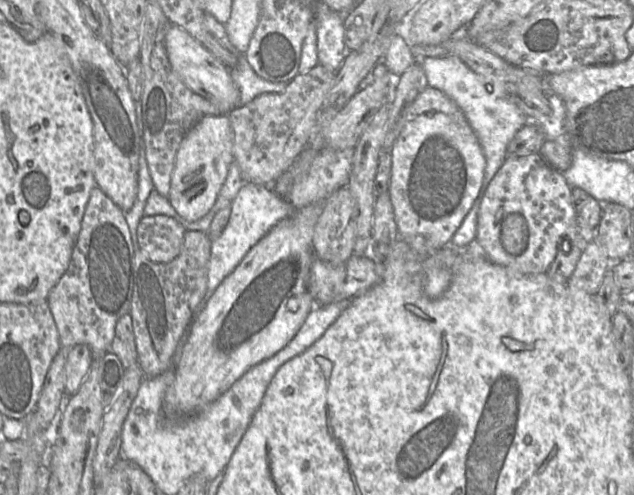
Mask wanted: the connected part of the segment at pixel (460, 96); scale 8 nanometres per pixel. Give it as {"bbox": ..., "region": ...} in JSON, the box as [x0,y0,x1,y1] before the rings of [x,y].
{"bbox":[420,54,529,195],"region":[[[453,54],[443,57],[426,56],[420,63],[428,86],[439,89],[456,103],[478,137],[486,159],[483,183],[479,192],[482,195],[506,160],[510,141],[518,130],[528,123],[529,118],[507,98],[494,96],[484,78],[472,71],[458,56]]]}

